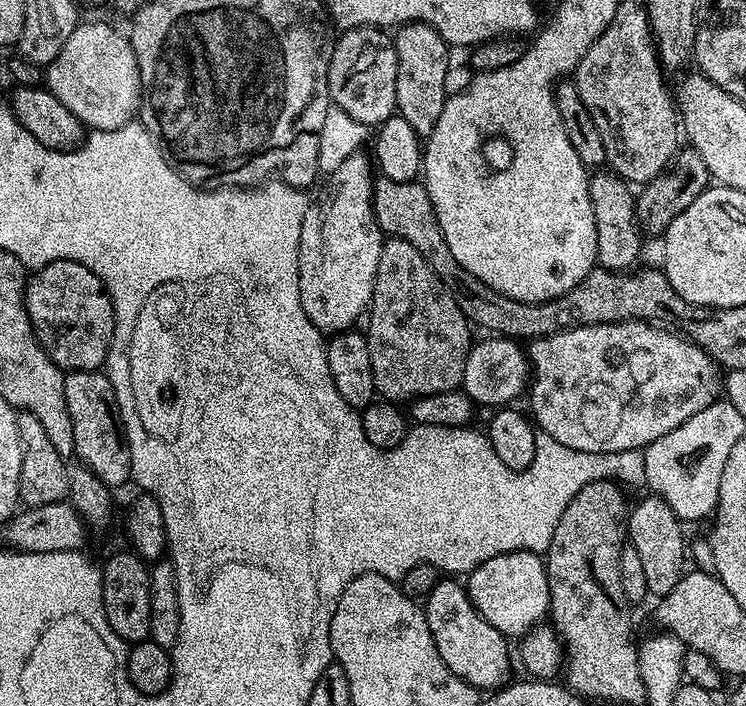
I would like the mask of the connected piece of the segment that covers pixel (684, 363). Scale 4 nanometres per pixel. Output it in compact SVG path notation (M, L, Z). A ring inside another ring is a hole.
M623 320L617 324L595 324L571 328L553 336L542 336L527 345L530 365L531 419L541 433L579 452L641 450L650 442L670 434L686 418L719 399L722 376L719 365L697 344L676 330L646 320Z

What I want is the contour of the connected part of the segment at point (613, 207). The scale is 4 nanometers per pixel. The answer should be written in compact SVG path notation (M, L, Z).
M611 170L597 171L588 181L588 189L594 210L596 259L599 267L607 268L609 272L631 269L635 265L632 263L640 256L640 238L642 239L642 231L636 220L636 196L633 189L624 177L617 176Z

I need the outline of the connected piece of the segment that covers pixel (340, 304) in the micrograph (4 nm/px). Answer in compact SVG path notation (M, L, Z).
M363 151L355 152L350 158L346 158L346 162L335 165L334 171L336 172L332 176L332 181L328 184L328 189L324 192L324 197L320 201L309 203L306 214L304 215L304 221L302 222L302 234L300 235L300 253L298 254L298 290L300 291L300 297L302 298L302 310L306 310L306 318L310 318L310 322L314 322L314 326L319 332L325 334L335 334L338 332L346 332L357 327L356 319L363 317L365 313L369 311L372 303L372 291L374 290L374 278L376 277L376 271L378 270L378 262L380 261L380 255L382 254L382 246L384 240L382 239L382 233L378 222L376 221L376 215L372 209L372 185L374 183L374 168L368 160L364 157Z

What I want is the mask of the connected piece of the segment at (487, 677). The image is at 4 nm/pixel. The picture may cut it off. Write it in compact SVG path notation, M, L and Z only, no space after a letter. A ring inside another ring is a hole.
M440 578L427 594L422 607L424 617L430 626L430 634L434 638L434 646L438 646L438 654L442 662L458 678L470 682L470 686L481 690L499 690L509 683L514 656L508 653L509 637L504 636L473 606L468 597L467 587L456 578Z

